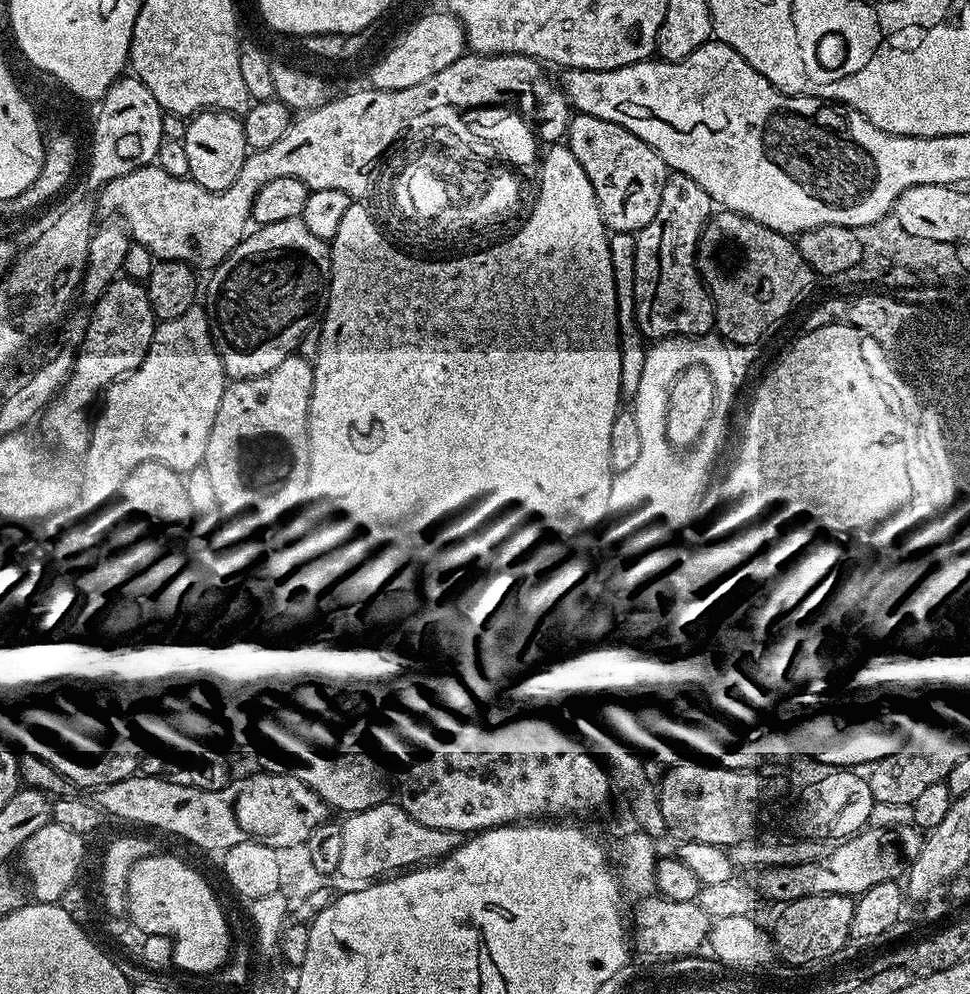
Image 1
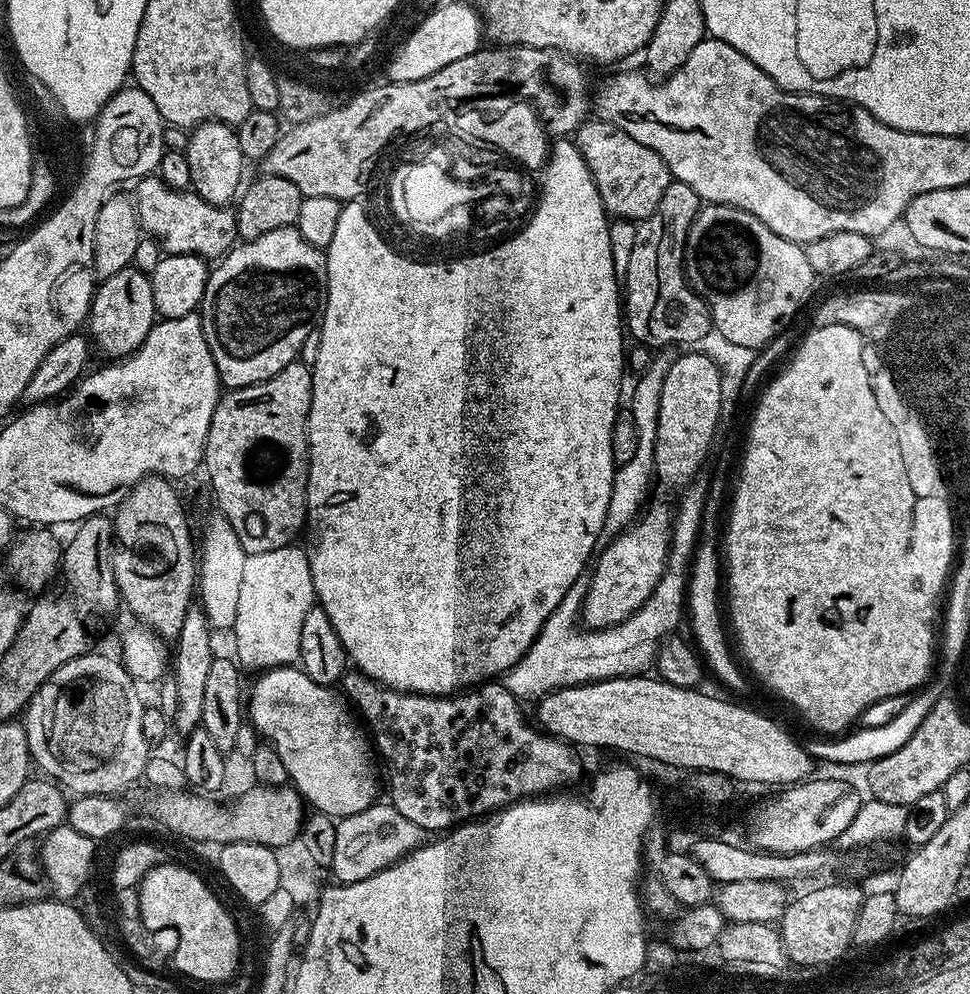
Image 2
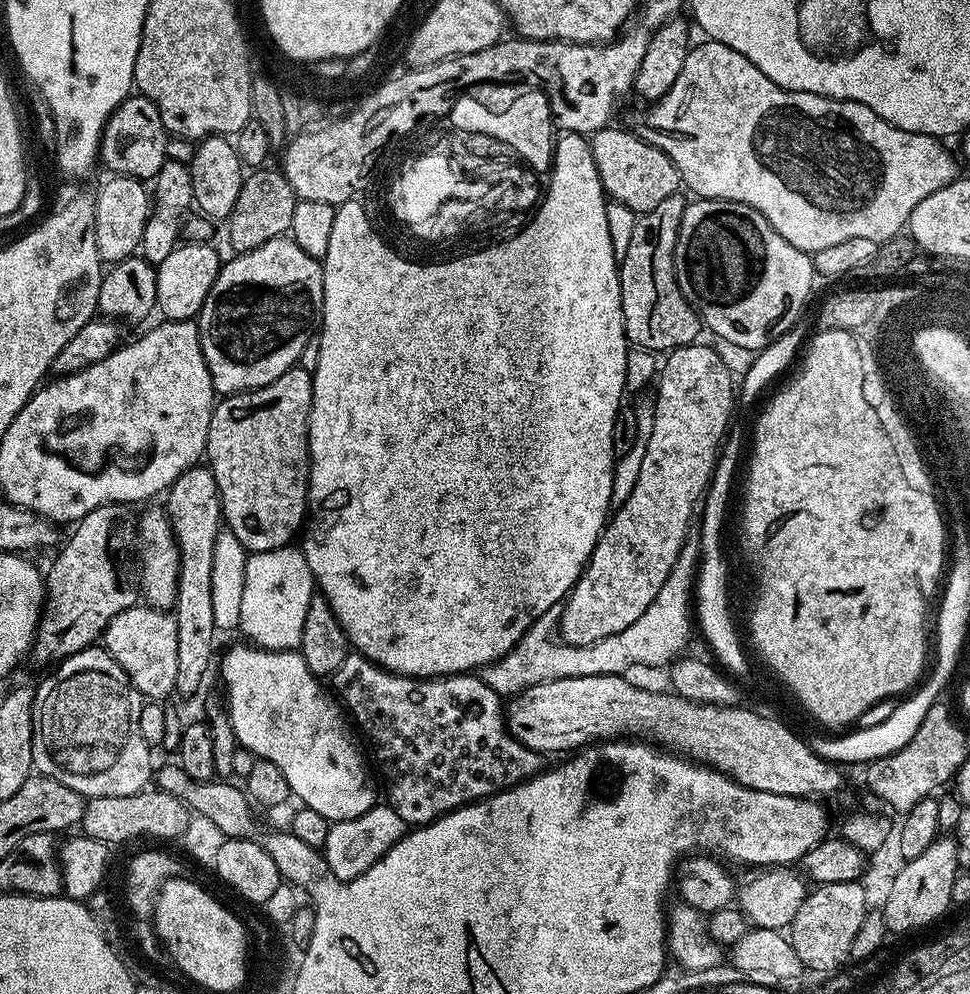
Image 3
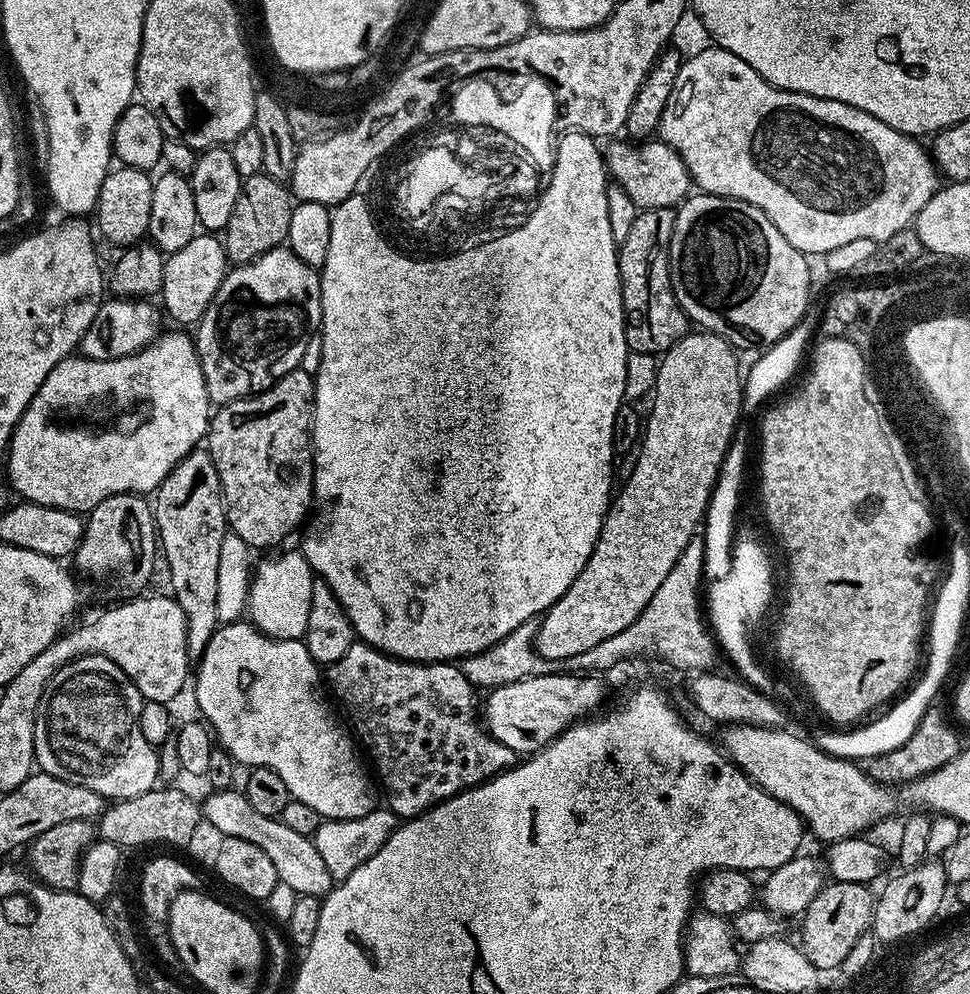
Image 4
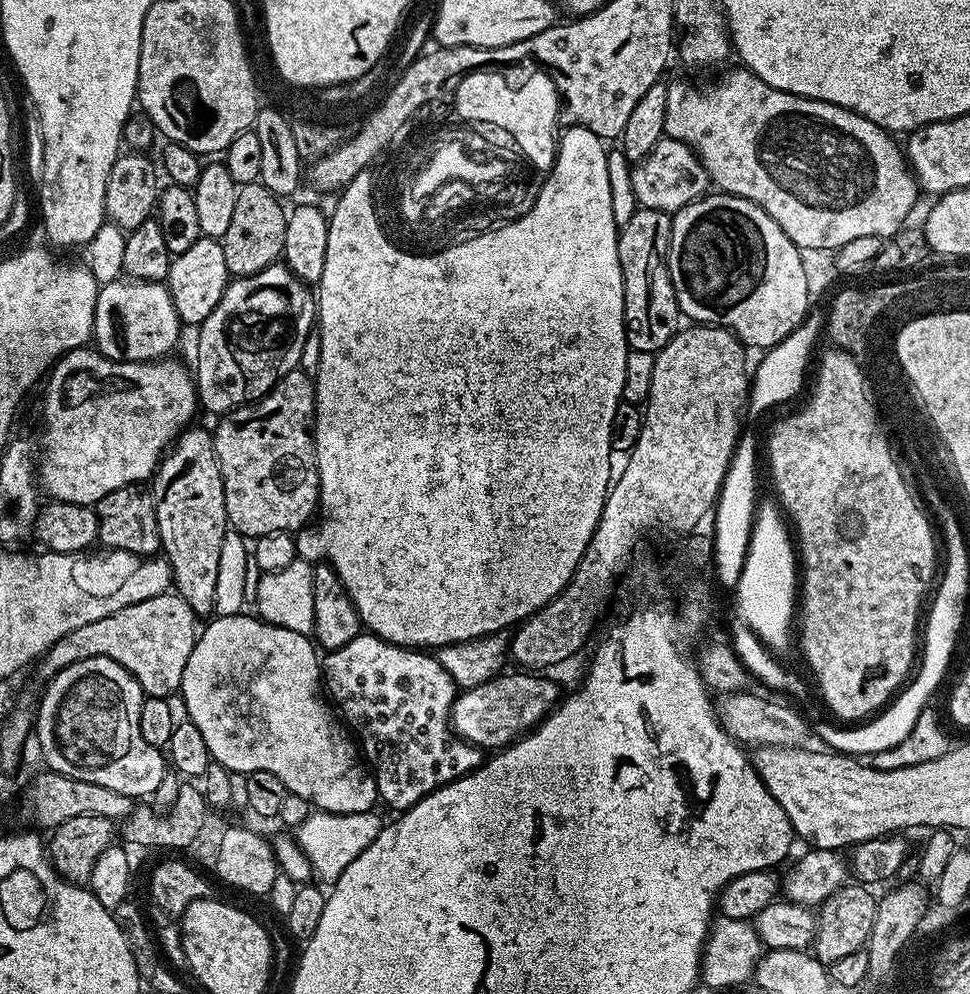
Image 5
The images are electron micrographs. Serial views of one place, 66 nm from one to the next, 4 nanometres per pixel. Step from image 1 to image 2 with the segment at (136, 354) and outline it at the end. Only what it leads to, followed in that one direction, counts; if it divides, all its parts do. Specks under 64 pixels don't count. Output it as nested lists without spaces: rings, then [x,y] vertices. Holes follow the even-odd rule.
[[[129,266],[99,281],[96,295],[92,297],[92,308],[88,311],[86,328],[89,328],[87,331],[95,351],[97,348],[102,355],[108,356],[104,358],[123,358],[137,352],[142,342],[146,342],[157,319],[151,275]]]

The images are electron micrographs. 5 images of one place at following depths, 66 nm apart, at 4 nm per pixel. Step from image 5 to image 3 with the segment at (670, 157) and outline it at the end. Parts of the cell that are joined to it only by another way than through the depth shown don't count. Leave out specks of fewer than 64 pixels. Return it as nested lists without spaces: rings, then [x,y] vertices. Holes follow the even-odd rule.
[[[604,127],[590,136],[592,157],[605,193],[638,214],[654,210],[658,202],[677,195],[682,184],[680,174],[666,153],[648,144],[643,135],[635,136],[624,128],[614,127]]]

